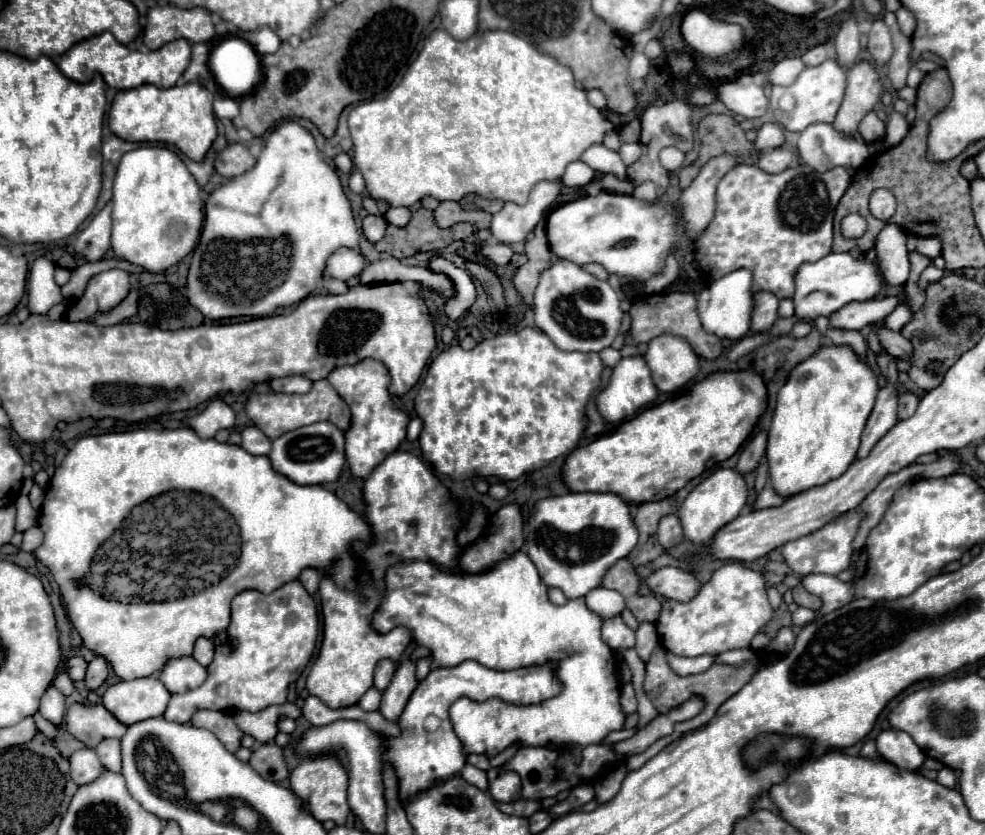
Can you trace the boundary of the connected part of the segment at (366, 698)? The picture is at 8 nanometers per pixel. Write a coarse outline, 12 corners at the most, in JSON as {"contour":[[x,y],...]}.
{"contour":[[375,687],[361,697],[363,711],[377,711],[381,693]]}

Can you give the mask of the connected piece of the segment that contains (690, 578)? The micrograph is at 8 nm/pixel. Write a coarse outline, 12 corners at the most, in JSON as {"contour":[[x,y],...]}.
{"contour":[[657,569],[647,583],[657,595],[687,603],[703,587],[691,571]]}

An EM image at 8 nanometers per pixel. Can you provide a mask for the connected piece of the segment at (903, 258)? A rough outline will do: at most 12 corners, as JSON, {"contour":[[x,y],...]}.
{"contour":[[905,231],[877,237],[877,267],[887,285],[903,285],[911,263]]}

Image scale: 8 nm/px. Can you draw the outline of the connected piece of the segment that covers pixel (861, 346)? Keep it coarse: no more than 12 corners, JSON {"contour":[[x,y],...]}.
{"contour":[[829,329],[833,345],[847,345],[867,363],[867,343],[859,331]]}

